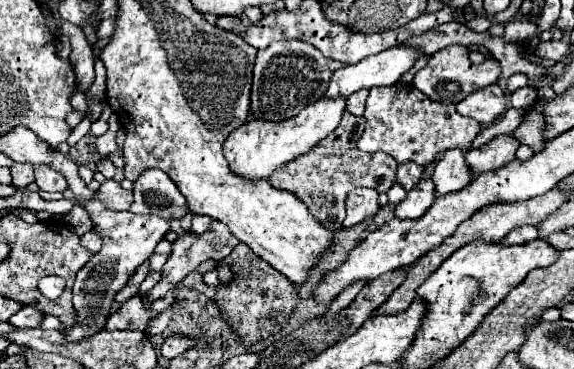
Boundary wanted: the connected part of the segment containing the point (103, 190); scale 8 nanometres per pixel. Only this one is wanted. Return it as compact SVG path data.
M104 181L94 197L112 211L128 211L132 205L132 191L122 189L116 181Z

